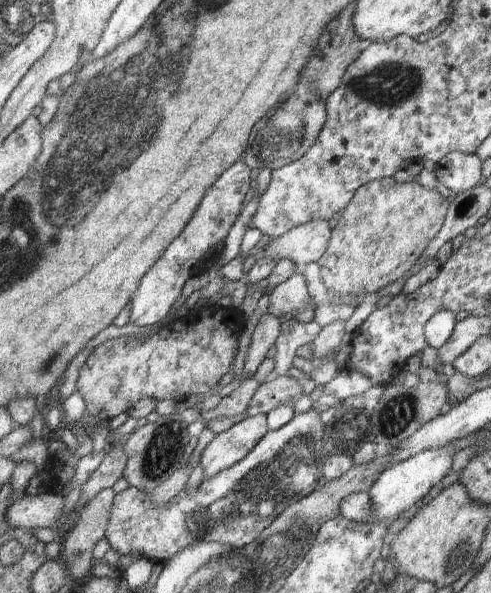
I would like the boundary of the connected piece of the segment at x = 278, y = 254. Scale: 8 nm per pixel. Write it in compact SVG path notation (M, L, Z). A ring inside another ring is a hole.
M310 220L309 223L294 227L286 234L270 238L263 255L276 261L288 259L302 269L312 262L318 262L326 251L331 239L329 223Z

